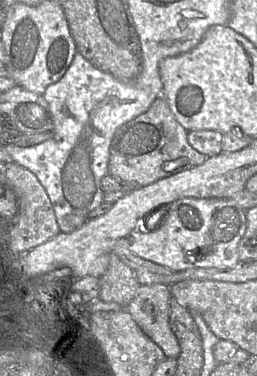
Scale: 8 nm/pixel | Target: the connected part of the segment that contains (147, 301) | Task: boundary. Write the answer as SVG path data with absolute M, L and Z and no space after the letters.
M141 285L135 297L124 308L141 330L168 358L177 359L180 345L169 324L170 286Z

